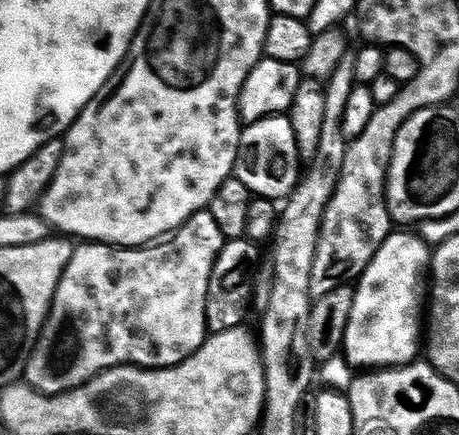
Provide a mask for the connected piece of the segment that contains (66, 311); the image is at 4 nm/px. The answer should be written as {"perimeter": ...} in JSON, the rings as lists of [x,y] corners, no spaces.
{"perimeter":[[[201,212],[190,216],[190,220],[186,220],[186,224],[176,231],[171,240],[161,240],[150,246],[125,248],[123,246],[106,246],[102,242],[77,245],[73,249],[70,264],[54,292],[52,310],[48,313],[48,319],[44,321],[42,332],[36,338],[32,355],[28,357],[28,363],[24,369],[24,378],[28,385],[42,394],[61,394],[67,390],[84,386],[94,376],[115,366],[142,366],[150,370],[161,370],[167,366],[182,364],[182,360],[194,356],[194,352],[198,352],[198,348],[202,348],[202,344],[208,339],[206,298],[210,292],[210,272],[214,272],[214,264],[222,252],[225,241],[222,232],[218,232],[218,223],[214,221],[214,216]]]}

